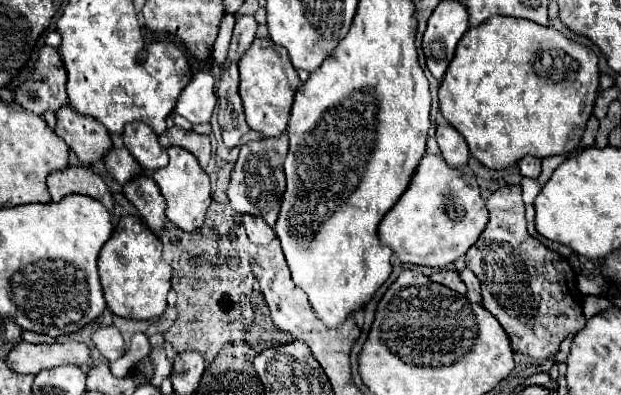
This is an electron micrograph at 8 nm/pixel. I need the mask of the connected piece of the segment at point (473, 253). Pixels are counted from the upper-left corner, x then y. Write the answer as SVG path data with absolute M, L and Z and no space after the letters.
M503 185L487 199L489 223L479 235L479 243L467 251L465 265L481 281L483 307L501 323L515 351L535 359L549 359L559 351L559 343L585 327L581 293L567 259L545 247L527 231L525 205L519 185Z

